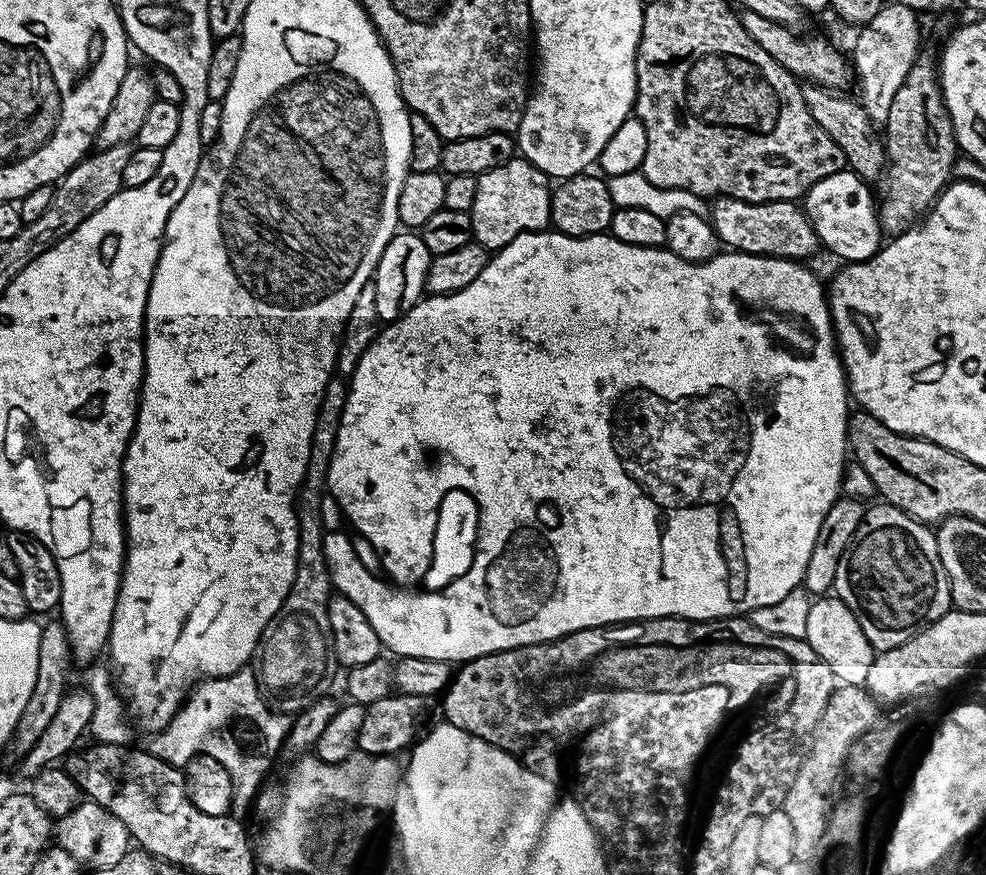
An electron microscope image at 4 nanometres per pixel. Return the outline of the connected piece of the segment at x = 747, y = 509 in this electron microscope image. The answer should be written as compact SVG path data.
M541 230L518 234L514 242L499 249L489 259L482 274L478 274L478 278L474 278L470 286L457 292L447 292L445 296L425 295L406 315L385 323L377 331L366 354L358 358L358 366L352 370L347 381L348 400L342 410L334 454L328 467L326 488L330 496L336 499L337 506L344 511L345 518L352 523L353 530L369 545L364 544L359 548L352 540L340 541L335 540L332 534L325 535L324 557L328 563L328 573L332 575L333 589L339 595L350 598L350 602L354 602L354 606L358 606L358 610L366 614L370 626L374 626L374 634L378 634L381 645L387 651L389 648L396 652L397 657L447 662L463 662L518 646L561 640L564 636L587 628L603 628L637 620L659 620L661 616L678 616L681 620L723 620L726 616L743 617L758 606L774 606L774 602L782 602L786 591L784 580L790 579L796 568L792 559L795 556L808 557L815 538L818 537L823 516L841 495L846 467L844 455L847 457L850 452L848 377L844 374L844 364L840 360L836 334L832 327L832 310L828 306L825 285L820 285L819 278L804 267L808 266L795 260L784 260L781 256L755 256L749 252L731 250L721 250L709 260L695 264L669 252L667 247L630 246L626 242L618 242L618 238L610 234L567 236L564 232Z

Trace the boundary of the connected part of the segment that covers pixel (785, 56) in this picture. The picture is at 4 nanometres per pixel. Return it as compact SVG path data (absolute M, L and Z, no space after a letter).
M741 11L739 18L746 30L746 34L750 34L750 38L754 38L754 42L758 42L758 46L762 46L762 50L766 50L766 54L770 54L770 58L774 58L774 62L781 64L790 75L809 84L821 84L823 88L835 88L837 90L847 89L847 84L853 83L854 68L849 57L847 60L830 41L811 40L808 36L799 36L799 31L788 28L785 24L770 22L770 18L762 18L762 14Z

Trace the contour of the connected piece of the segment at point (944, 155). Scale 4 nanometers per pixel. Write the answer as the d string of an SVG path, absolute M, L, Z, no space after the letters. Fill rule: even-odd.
M921 55L910 66L906 82L890 102L890 114L882 125L886 171L878 188L880 231L895 238L908 231L936 203L936 197L953 179L958 145L950 114L940 89L938 64Z

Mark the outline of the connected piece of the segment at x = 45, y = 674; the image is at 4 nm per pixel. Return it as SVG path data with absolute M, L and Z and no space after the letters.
M52 618L48 625L41 627L36 641L36 677L34 678L34 690L30 694L30 702L26 702L26 710L22 710L22 718L16 727L15 743L20 743L21 753L27 754L46 734L46 726L58 714L58 706L63 702L69 691L68 671L74 668L72 651L68 645L68 635L59 619Z

